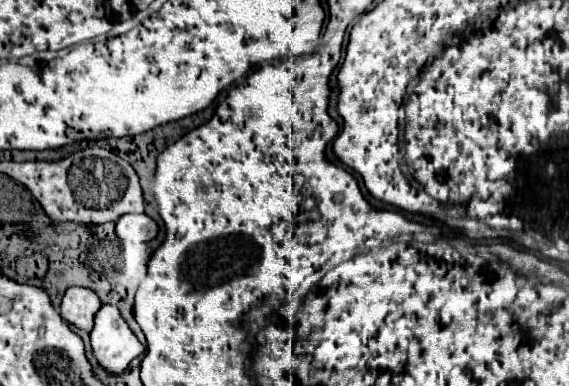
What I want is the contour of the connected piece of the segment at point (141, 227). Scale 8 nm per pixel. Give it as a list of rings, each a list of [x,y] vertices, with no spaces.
[[[145,213],[141,215],[123,215],[119,221],[117,221],[117,227],[115,227],[117,235],[121,239],[129,239],[129,241],[151,241],[155,239],[157,235],[157,223],[147,217]]]

